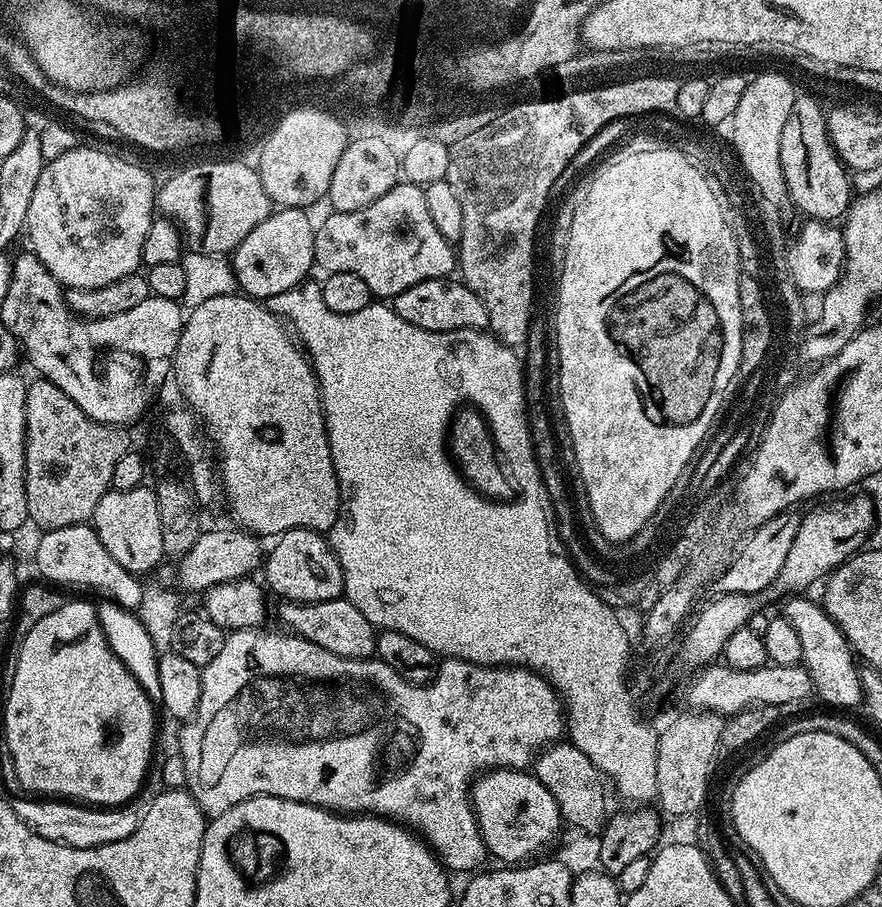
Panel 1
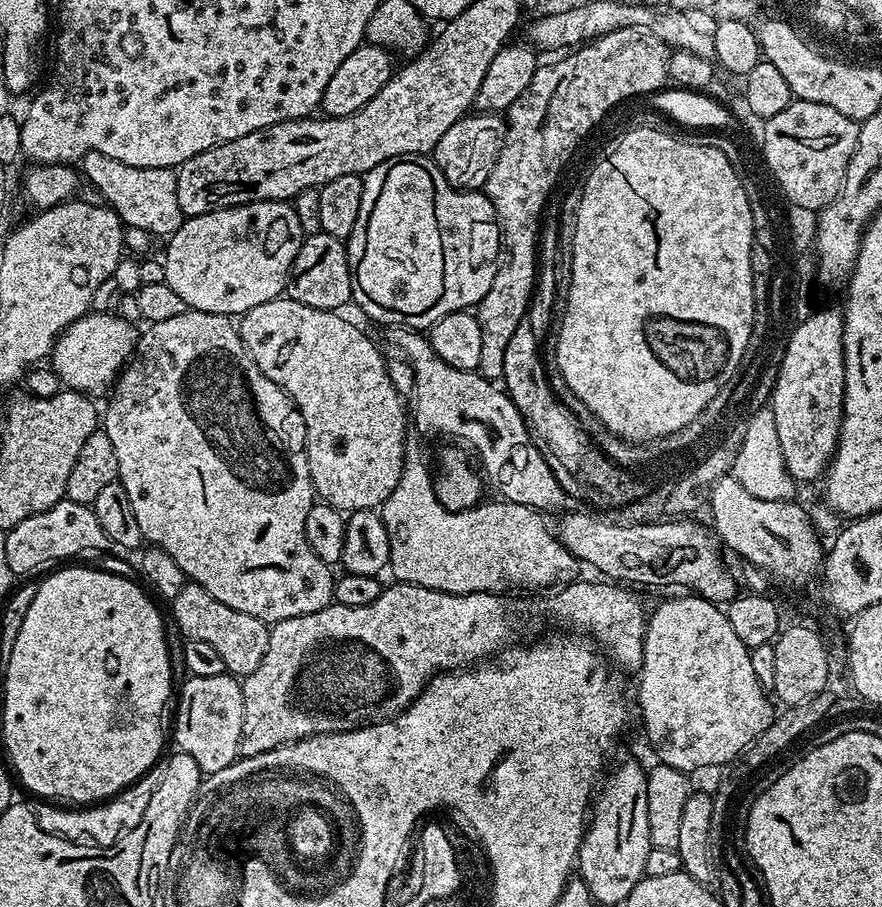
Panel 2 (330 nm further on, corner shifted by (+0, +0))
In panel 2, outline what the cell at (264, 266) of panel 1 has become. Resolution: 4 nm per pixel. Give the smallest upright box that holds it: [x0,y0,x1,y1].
[162,200,305,318]

